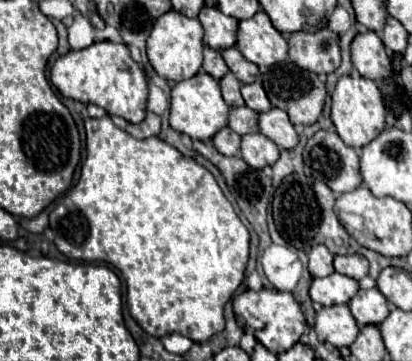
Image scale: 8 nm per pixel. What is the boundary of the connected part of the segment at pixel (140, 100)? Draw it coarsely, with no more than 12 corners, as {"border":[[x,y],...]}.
{"border":[[126,45],[68,51],[50,81],[64,97],[140,123],[148,83]]}

